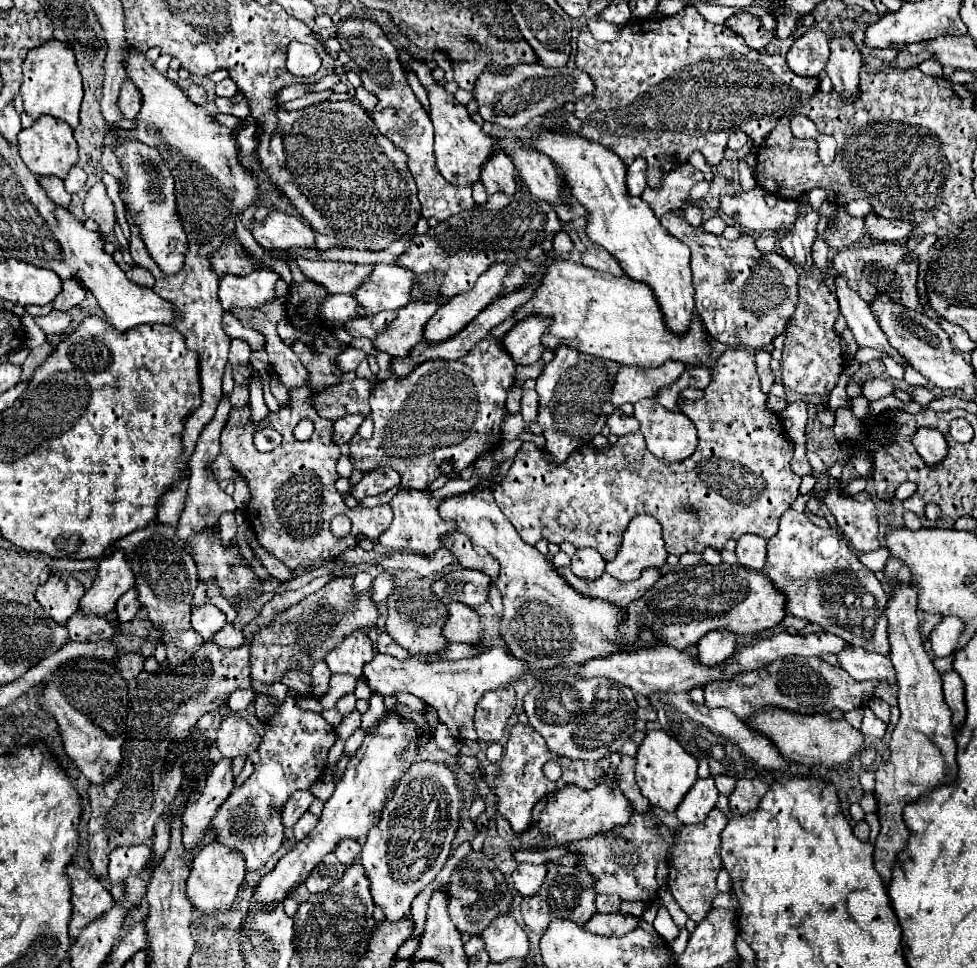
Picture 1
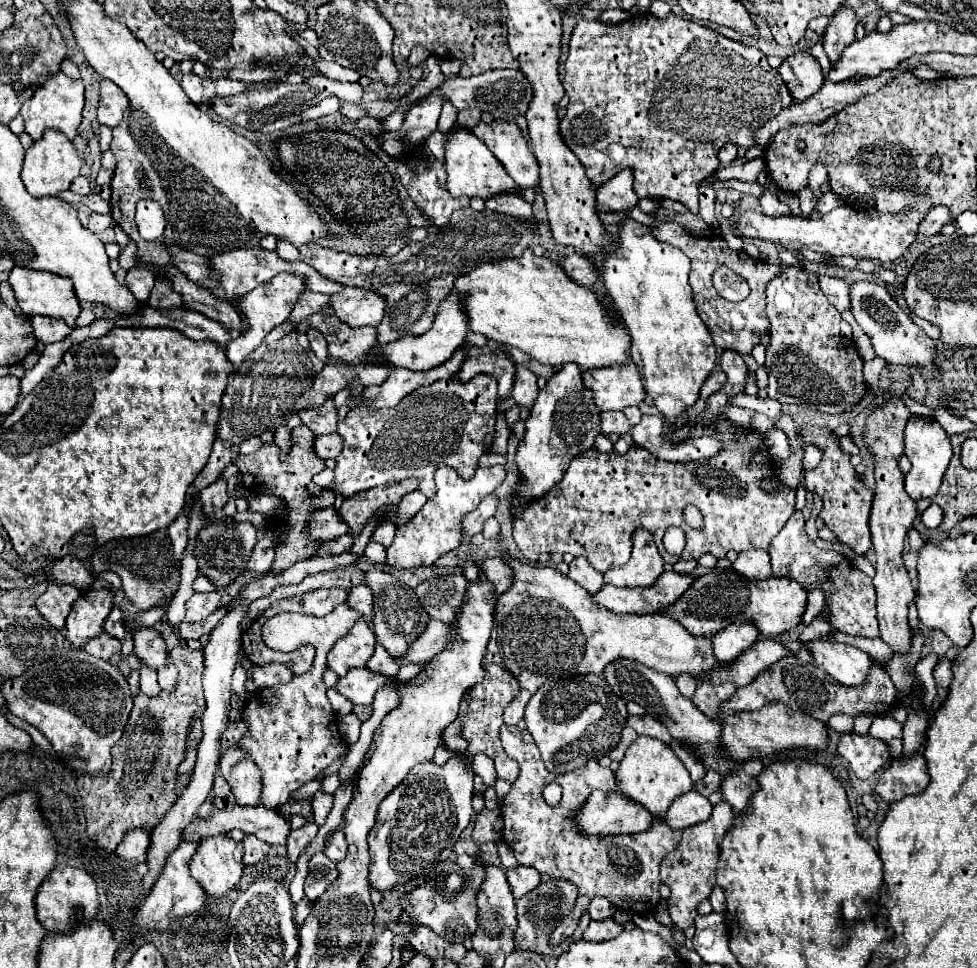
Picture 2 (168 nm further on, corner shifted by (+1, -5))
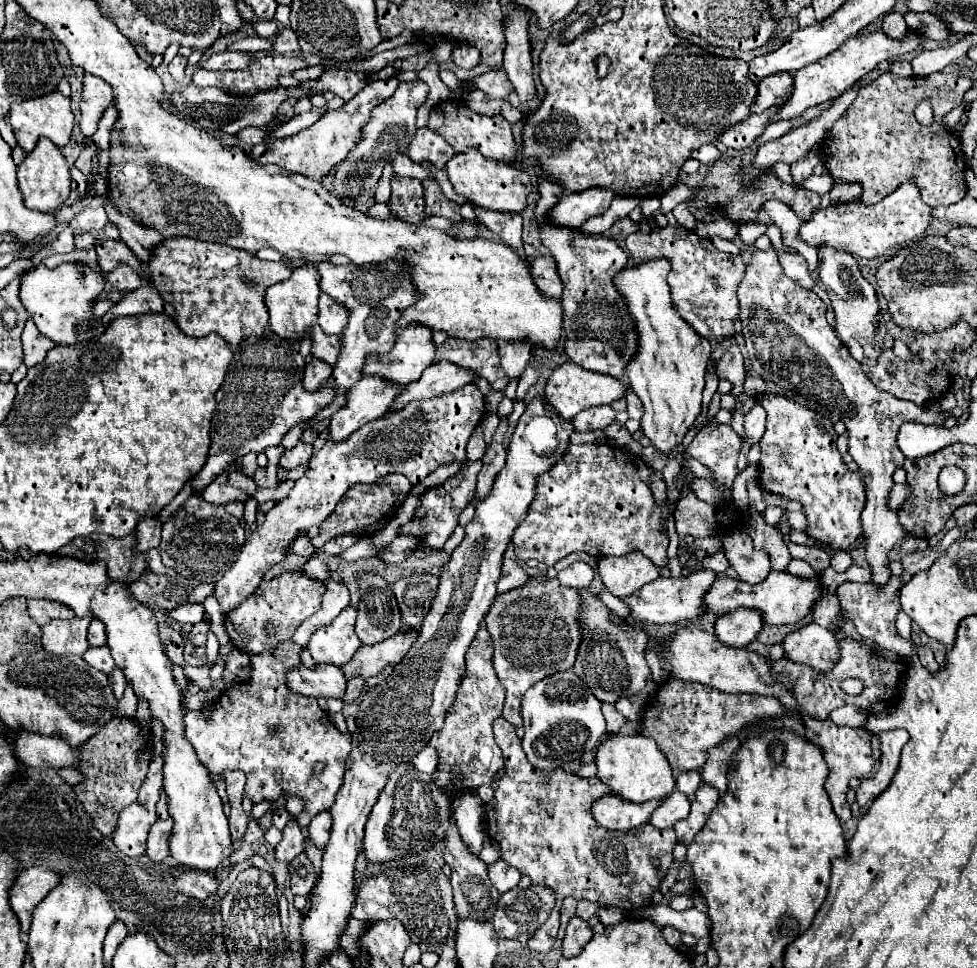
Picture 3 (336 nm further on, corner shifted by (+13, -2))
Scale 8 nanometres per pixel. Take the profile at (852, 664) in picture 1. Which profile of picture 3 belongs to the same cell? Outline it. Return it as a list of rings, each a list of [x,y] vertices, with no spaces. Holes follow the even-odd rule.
[[[815,622],[787,634],[781,646],[789,660],[807,664],[819,672],[831,670],[839,658],[839,644],[835,636]]]

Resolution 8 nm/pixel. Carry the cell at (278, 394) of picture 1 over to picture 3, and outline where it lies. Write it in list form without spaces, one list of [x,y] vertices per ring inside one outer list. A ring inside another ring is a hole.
[[[299,442],[295,448],[281,454],[277,466],[283,468],[283,470],[293,470],[293,468],[305,466],[309,462],[309,458],[311,458],[311,444]]]

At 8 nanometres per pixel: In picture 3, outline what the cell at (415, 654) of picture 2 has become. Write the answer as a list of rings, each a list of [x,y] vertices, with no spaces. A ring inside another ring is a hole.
[[[407,630],[407,632],[397,632],[395,636],[373,644],[373,646],[361,646],[355,656],[341,666],[343,676],[347,676],[347,680],[351,680],[351,676],[375,676],[379,674],[387,664],[397,664],[405,658],[405,654],[409,652],[411,644],[415,642],[417,632]]]

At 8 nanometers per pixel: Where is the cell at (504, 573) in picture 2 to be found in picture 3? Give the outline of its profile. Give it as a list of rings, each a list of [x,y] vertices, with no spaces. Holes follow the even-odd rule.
[[[505,558],[503,570],[501,570],[501,580],[497,584],[497,592],[503,594],[503,592],[509,592],[509,590],[515,590],[515,588],[523,586],[527,580],[529,580],[529,574],[515,560]]]

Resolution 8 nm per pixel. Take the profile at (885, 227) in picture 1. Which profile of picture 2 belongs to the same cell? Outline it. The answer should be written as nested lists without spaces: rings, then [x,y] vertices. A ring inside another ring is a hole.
[[[933,207],[931,211],[927,211],[927,219],[923,221],[923,227],[919,227],[919,235],[917,235],[917,241],[925,241],[929,237],[933,237],[935,233],[941,231],[941,227],[945,223],[949,223],[951,217],[949,217],[949,211],[945,207]]]

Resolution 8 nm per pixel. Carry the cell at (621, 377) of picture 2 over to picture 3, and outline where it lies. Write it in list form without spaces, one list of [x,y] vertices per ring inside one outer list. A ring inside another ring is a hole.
[[[565,362],[563,366],[555,368],[551,372],[551,376],[547,378],[547,384],[545,384],[545,400],[547,400],[547,404],[551,404],[557,410],[557,414],[563,416],[565,420],[571,420],[577,412],[581,412],[585,408],[611,404],[613,400],[619,400],[625,394],[627,394],[627,388],[619,380],[615,380],[611,376],[587,372],[587,370],[579,368],[573,362]]]

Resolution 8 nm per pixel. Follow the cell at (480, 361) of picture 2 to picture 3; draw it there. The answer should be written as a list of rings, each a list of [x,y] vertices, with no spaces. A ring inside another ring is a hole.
[[[431,364],[431,368],[425,368],[419,382],[409,384],[391,404],[389,412],[395,412],[395,408],[403,408],[403,404],[409,404],[411,400],[427,400],[435,396],[443,396],[445,392],[453,392],[469,382],[473,382],[475,376],[469,370],[457,368],[455,364]]]

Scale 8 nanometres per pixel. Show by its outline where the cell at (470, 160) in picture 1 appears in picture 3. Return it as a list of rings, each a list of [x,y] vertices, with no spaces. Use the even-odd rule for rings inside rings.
[[[473,148],[453,156],[447,162],[447,176],[457,194],[473,200],[477,206],[485,210],[495,210],[495,212],[511,212],[511,214],[523,212],[529,206],[527,196],[533,192],[533,176],[527,170],[487,160]]]

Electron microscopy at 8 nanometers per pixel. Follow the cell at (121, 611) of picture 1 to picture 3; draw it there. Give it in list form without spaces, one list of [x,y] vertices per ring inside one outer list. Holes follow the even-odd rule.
[[[93,618],[91,624],[89,624],[87,640],[89,640],[89,646],[105,646],[105,640],[107,640],[107,636],[105,636],[105,626],[103,626],[97,618]]]

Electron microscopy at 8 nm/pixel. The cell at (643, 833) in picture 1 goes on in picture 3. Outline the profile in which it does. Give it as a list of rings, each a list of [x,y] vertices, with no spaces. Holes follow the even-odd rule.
[[[503,718],[495,720],[493,732],[495,732],[497,746],[503,752],[505,774],[501,776],[499,786],[495,788],[493,800],[489,804],[485,804],[489,838],[499,844],[501,858],[507,864],[511,864],[513,868],[517,868],[521,874],[527,874],[531,878],[531,884],[549,886],[555,892],[555,908],[553,908],[549,920],[529,938],[527,946],[535,952],[551,950],[551,946],[557,938],[557,928],[559,928],[559,908],[561,908],[563,898],[567,898],[567,896],[575,896],[577,900],[585,898],[599,906],[615,906],[623,912],[647,908],[651,904],[651,894],[655,890],[659,890],[659,884],[667,872],[667,866],[673,864],[671,852],[673,852],[673,846],[677,844],[673,828],[657,830],[651,824],[645,824],[645,826],[639,826],[629,832],[613,832],[613,830],[599,826],[591,814],[591,806],[599,798],[603,798],[611,792],[607,788],[607,784],[599,782],[597,778],[583,780],[571,772],[565,772],[563,768],[555,768],[555,770],[535,768],[527,760],[527,756],[521,748],[521,740],[515,734],[515,728]],[[651,856],[661,860],[661,868],[651,866]]]

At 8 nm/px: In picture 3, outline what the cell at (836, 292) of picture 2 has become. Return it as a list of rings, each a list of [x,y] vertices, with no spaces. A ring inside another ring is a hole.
[[[779,250],[779,264],[781,264],[781,268],[783,268],[783,272],[791,278],[791,280],[795,280],[797,284],[801,284],[803,288],[807,288],[807,290],[811,290],[813,288],[813,278],[811,278],[811,274],[809,274],[809,270],[807,270],[807,262],[805,262],[805,258],[801,256],[801,254],[797,254],[797,252],[787,252],[787,250]]]

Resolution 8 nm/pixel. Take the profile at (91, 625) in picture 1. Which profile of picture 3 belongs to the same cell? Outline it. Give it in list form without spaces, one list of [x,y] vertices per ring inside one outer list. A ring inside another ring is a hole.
[[[107,646],[89,648],[89,650],[83,654],[83,658],[85,658],[85,662],[91,664],[95,670],[101,670],[103,674],[107,674],[107,678],[111,678],[111,672],[113,672],[113,658],[111,658]]]

